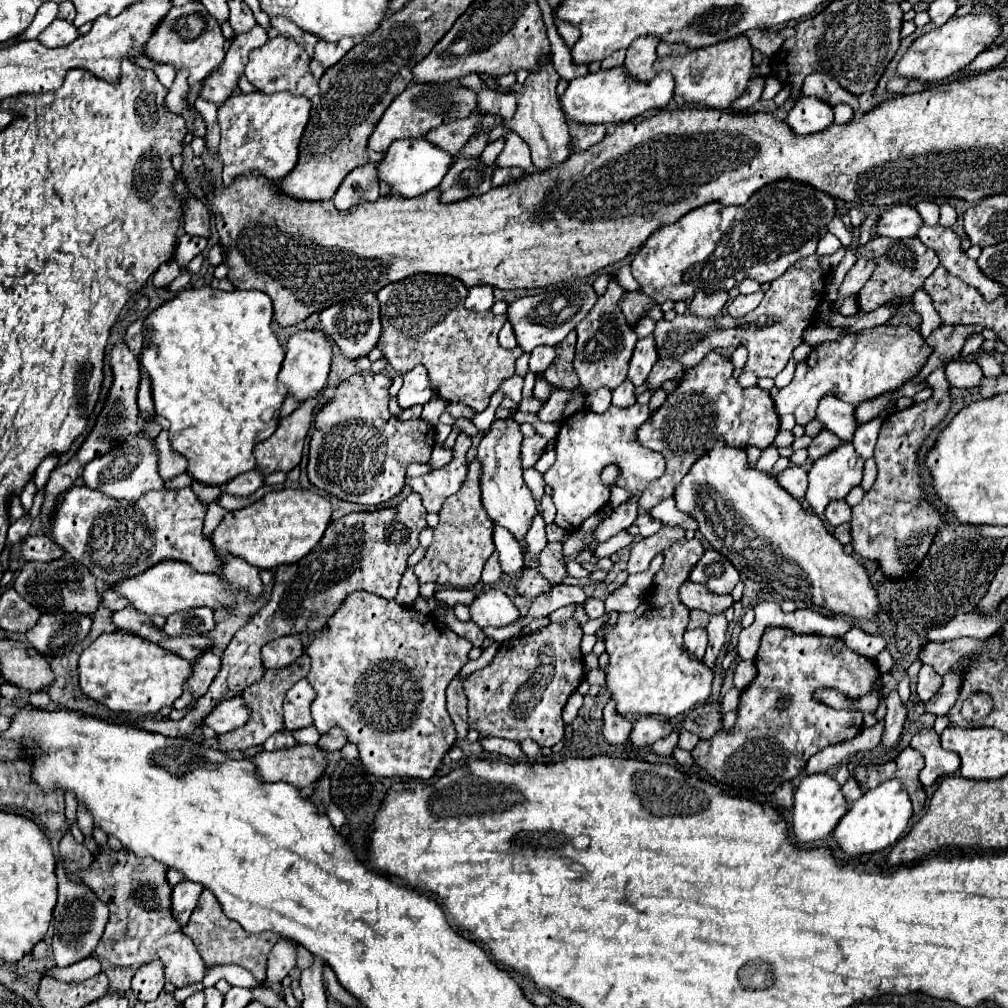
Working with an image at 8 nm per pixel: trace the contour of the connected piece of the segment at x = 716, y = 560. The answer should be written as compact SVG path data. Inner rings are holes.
M714 549L704 551L702 559L690 571L690 581L706 585L712 593L732 593L738 579L740 573L736 567L732 567L732 563Z

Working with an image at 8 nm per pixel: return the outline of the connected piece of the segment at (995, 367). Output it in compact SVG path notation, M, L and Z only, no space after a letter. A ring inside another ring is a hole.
M983 353L977 363L980 365L985 377L999 377L1005 374L1001 365L988 353Z

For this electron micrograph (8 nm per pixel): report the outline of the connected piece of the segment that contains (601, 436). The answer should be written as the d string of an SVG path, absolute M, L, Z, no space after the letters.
M636 403L634 407L626 407L626 409L618 409L610 405L608 411L602 415L590 409L582 409L562 421L556 437L556 461L542 475L546 485L552 487L552 501L558 511L556 513L558 527L562 527L564 531L576 531L580 529L584 519L588 519L602 505L608 503L610 487L602 485L600 481L600 473L604 465L618 463L621 472L625 474L618 477L617 486L632 491L632 495L642 495L648 483L664 475L664 467L666 467L664 457L660 453L642 447L636 439L638 427L648 417L650 417L648 405Z

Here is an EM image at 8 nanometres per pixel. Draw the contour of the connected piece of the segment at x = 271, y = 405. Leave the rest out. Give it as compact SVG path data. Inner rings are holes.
M208 285L176 293L174 299L150 311L144 319L146 343L140 353L140 365L146 369L152 383L156 415L170 421L172 447L188 459L188 473L202 483L222 485L256 467L252 449L258 431L266 427L258 417L258 411L278 411L286 397L286 387L280 387L276 379L284 359L284 349L272 333L270 323L272 303L266 293L238 289L226 293Z

